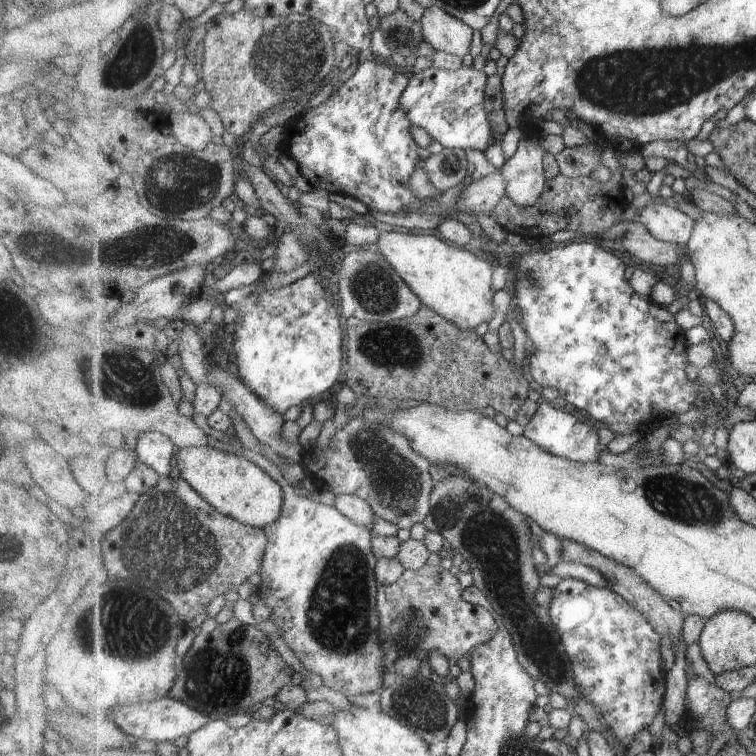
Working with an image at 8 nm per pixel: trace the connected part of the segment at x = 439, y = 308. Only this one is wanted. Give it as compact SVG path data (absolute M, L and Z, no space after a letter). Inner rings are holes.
M383 231L372 247L385 255L405 284L419 296L423 306L435 310L455 326L475 330L479 324L488 324L493 318L493 296L497 291L491 287L494 268L490 258L483 260L475 252L448 243L437 234Z

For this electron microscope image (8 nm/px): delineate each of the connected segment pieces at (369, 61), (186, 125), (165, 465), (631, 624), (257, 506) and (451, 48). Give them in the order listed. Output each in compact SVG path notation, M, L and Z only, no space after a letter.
M373 55L363 56L357 70L326 101L286 125L283 147L285 154L297 162L299 174L314 188L351 196L377 212L393 216L410 211L435 212L434 204L441 196L423 200L411 188L411 174L418 168L419 144L415 144L409 118L401 110L401 96L410 78L410 74L397 72L390 62Z
M196 111L170 113L168 119L173 136L187 148L203 150L211 144L214 136L211 126Z
M144 432L139 437L135 446L138 461L154 468L162 477L169 477L173 470L173 454L175 454L175 443L158 432Z
M579 578L561 579L555 587L553 602L548 610L551 622L556 626L565 651L569 654L575 680L579 680L577 688L581 690L583 698L601 712L603 722L613 728L617 740L625 748L629 748L637 734L647 730L663 710L667 672L663 670L661 656L662 634L657 632L645 614L633 607L628 599L616 591L593 586Z
M210 446L180 447L176 464L180 476L199 492L201 498L241 524L264 529L275 524L283 512L285 504L281 486L242 456Z
M437 7L426 9L421 21L424 40L436 51L457 56L470 54L475 32L465 22Z

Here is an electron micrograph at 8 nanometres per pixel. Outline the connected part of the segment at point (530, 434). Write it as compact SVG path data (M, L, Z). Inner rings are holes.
M545 400L540 405L537 405L535 414L523 427L525 437L536 442L543 450L548 450L551 454L559 456L559 458L567 458L567 460L579 462L579 464L599 464L599 453L610 453L607 446L599 444L599 436L597 436L599 430L593 426L589 427L587 424L579 422L569 412L553 408L548 403Z

